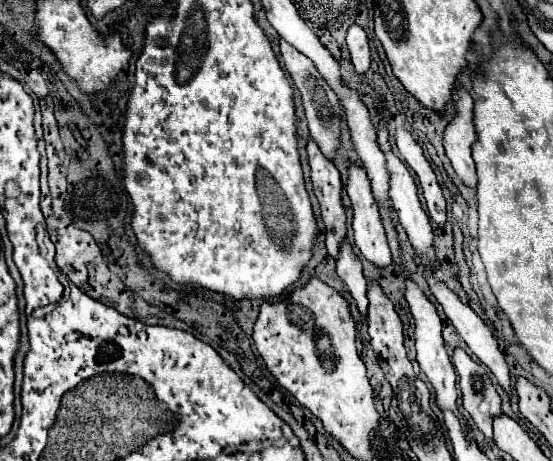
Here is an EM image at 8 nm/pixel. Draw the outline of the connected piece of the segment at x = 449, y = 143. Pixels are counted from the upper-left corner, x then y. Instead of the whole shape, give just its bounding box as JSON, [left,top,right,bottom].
[444,89,478,187]

